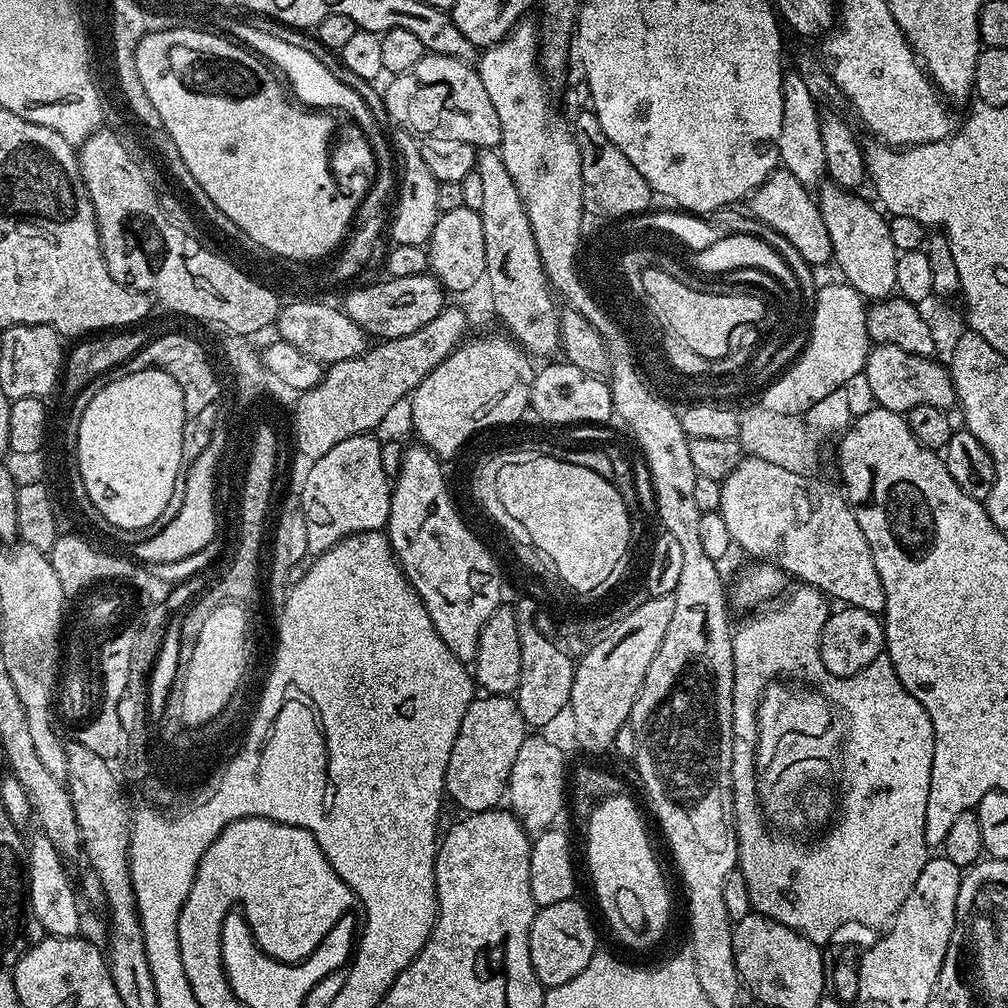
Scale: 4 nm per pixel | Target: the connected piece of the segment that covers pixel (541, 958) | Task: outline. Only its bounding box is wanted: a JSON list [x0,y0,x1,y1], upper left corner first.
[528,898,598,989]

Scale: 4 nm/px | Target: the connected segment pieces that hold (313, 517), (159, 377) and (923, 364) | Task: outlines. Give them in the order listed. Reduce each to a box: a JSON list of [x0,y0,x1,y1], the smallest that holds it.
[[298,434,393,552],[76,368,184,530],[862,344,956,414]]

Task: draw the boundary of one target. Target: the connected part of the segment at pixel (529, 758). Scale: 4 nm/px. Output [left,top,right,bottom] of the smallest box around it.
[506,735,570,832]

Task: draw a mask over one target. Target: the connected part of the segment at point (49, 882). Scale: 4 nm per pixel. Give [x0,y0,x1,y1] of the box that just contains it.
[26,834,80,936]

